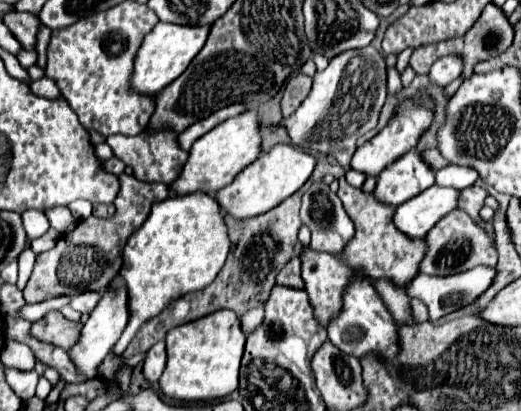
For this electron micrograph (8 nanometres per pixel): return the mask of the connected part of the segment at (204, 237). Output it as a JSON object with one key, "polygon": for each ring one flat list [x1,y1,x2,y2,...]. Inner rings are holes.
{"polygon":[[192,192,186,196,168,196,166,200,154,204,146,222,140,226,140,230,136,230,128,238,128,244,124,246,124,264,122,264,120,276,124,278,128,296,130,296,130,322,128,322,124,334,120,336,120,340,114,344,112,354,120,356,126,350,128,342,138,332,138,328,152,316,158,316,158,312,162,312,170,302,178,300,180,296,184,296,188,292,206,288,216,278,216,274,222,270,228,250,230,250,228,228,224,222,222,208,216,202,214,194]]}

